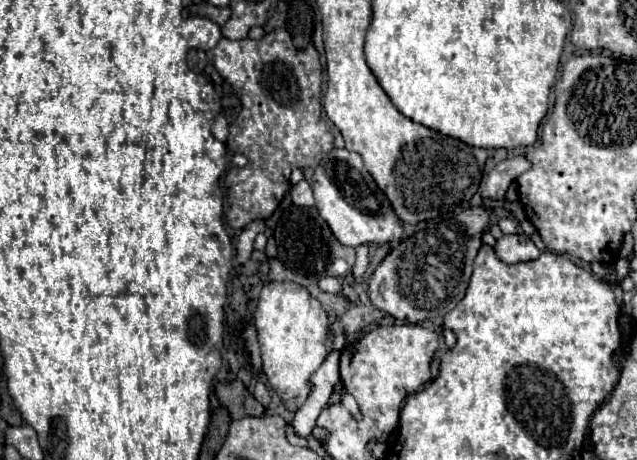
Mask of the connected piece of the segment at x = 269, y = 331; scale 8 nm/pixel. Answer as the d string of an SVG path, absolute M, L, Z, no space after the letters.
M270 281L264 285L254 313L254 325L258 329L264 375L270 387L278 393L284 407L296 413L312 391L310 377L326 359L328 315L302 285L292 281Z

